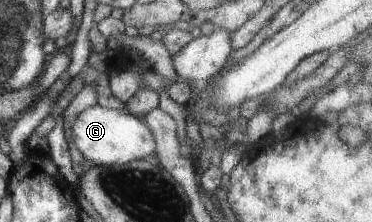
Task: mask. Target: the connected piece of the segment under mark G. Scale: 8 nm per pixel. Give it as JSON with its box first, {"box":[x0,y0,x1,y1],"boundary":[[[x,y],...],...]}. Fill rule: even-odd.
{"box":[69,104,155,165],"boundary":[[[97,104],[78,113],[69,130],[72,143],[90,165],[123,164],[132,160],[144,160],[155,153],[152,133],[143,121],[137,116],[99,107]]]}

